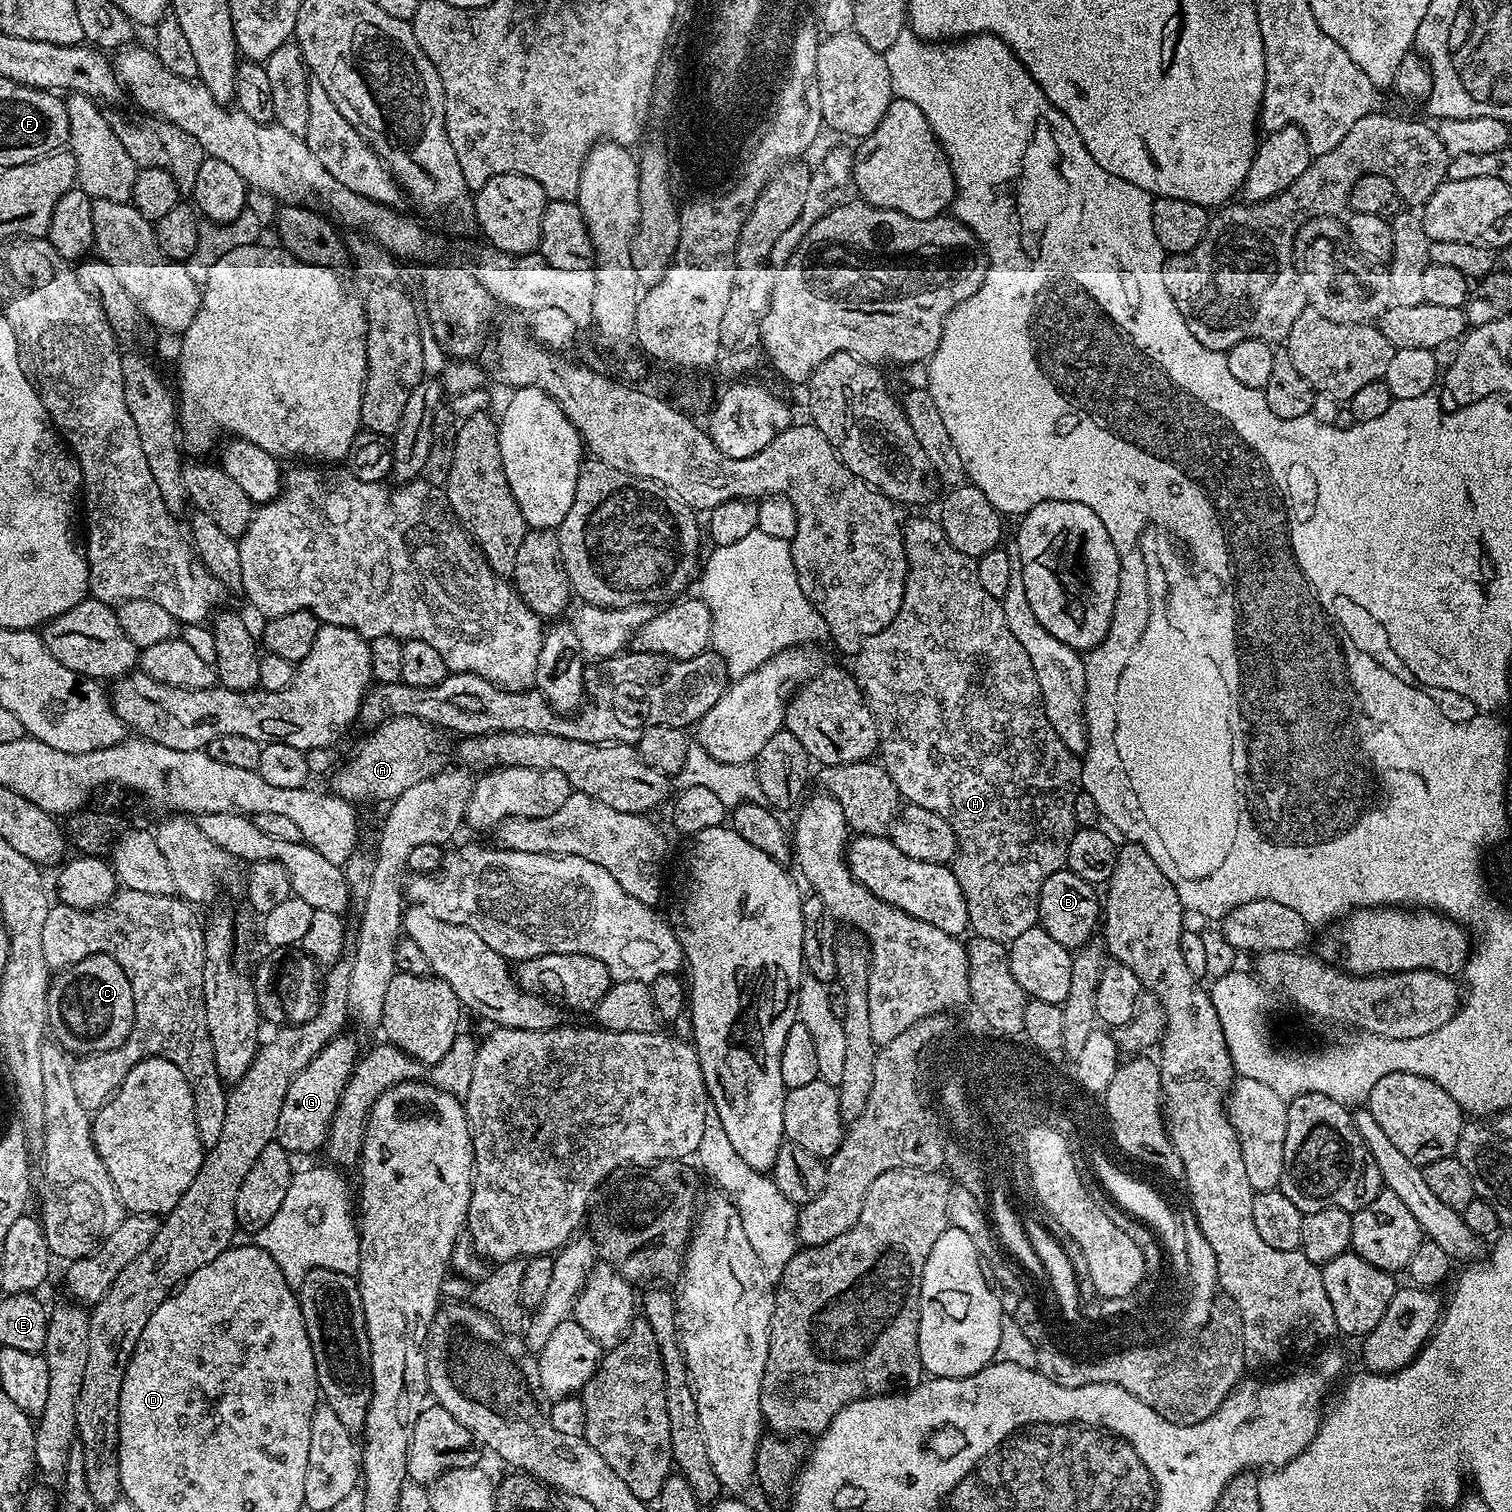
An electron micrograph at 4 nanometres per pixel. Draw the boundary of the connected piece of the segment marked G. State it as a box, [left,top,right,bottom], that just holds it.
[275,1034,358,1154]

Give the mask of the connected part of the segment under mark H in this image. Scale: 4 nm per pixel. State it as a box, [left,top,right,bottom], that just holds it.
[854,516,1081,945]

